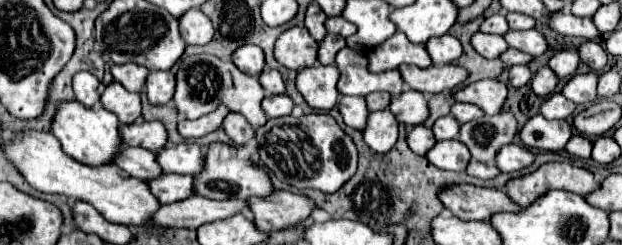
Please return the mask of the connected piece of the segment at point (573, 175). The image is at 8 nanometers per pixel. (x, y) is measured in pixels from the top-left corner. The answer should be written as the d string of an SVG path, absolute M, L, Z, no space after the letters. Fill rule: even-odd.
M544 163L536 171L514 177L506 183L506 195L520 207L530 205L538 195L550 189L564 189L578 195L588 195L598 189L598 181L588 169L570 163Z

